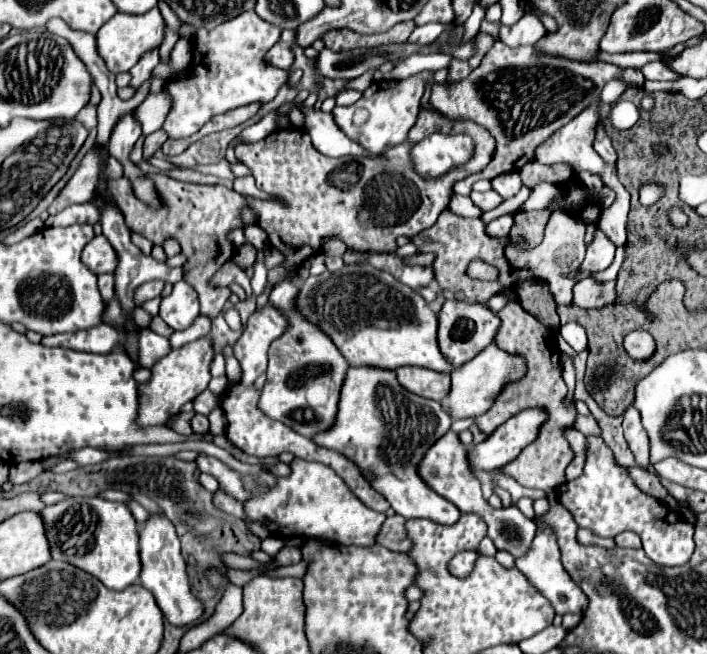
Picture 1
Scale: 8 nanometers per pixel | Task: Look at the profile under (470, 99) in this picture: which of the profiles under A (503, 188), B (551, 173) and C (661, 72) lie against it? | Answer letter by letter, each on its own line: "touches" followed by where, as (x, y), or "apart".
A: touches (503, 173)
B: touches (525, 163)
C: touches (643, 74)

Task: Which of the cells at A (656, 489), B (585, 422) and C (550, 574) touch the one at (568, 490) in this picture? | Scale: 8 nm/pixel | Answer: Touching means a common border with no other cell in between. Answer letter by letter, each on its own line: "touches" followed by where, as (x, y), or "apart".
A: touches (641, 488)
B: touches (593, 433)
C: apart

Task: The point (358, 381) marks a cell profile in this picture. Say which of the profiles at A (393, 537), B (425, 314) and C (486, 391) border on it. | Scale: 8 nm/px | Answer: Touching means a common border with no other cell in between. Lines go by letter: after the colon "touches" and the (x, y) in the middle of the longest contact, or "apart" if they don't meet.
A: touches (401, 516)
B: touches (372, 367)
C: touches (445, 411)

